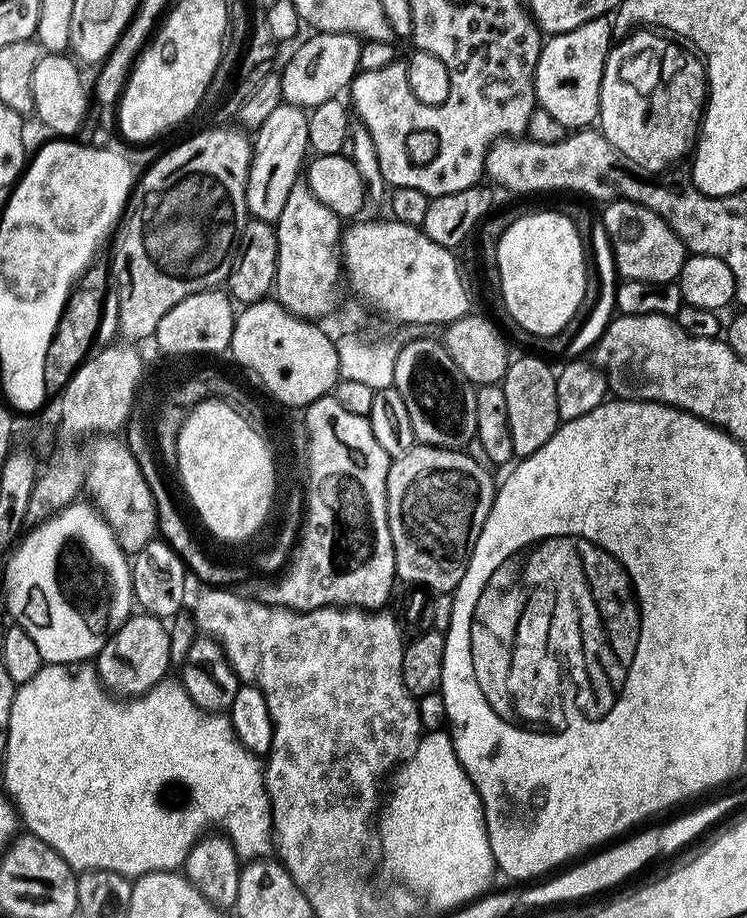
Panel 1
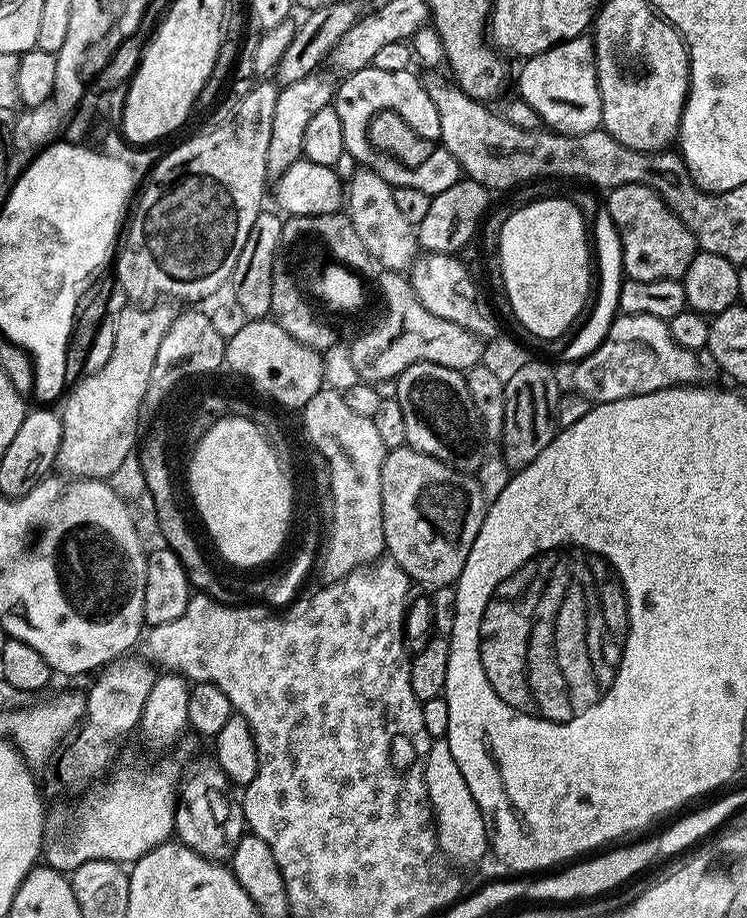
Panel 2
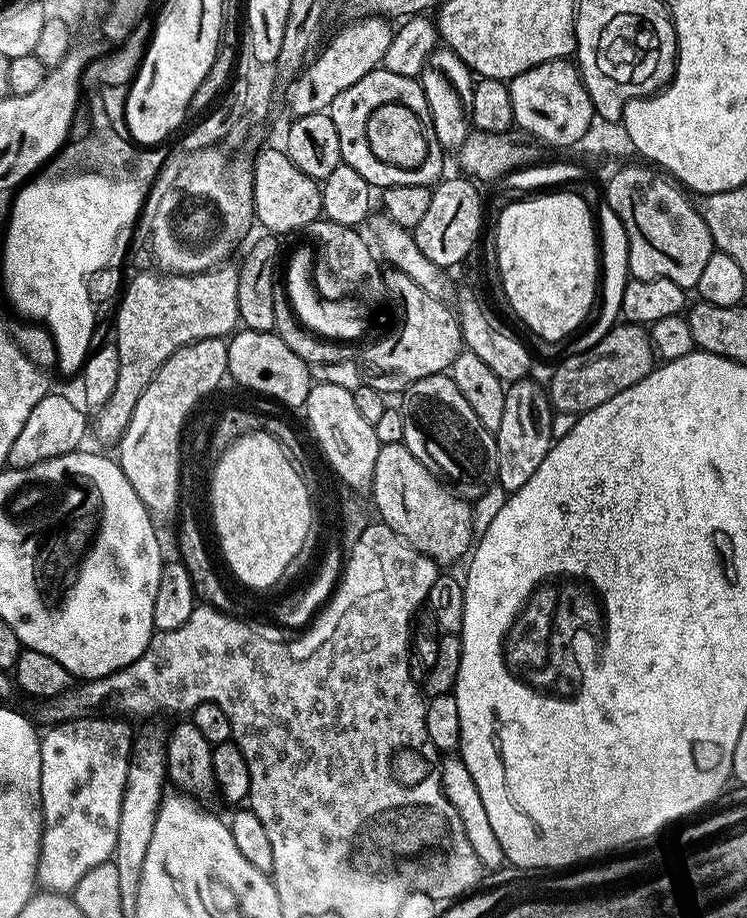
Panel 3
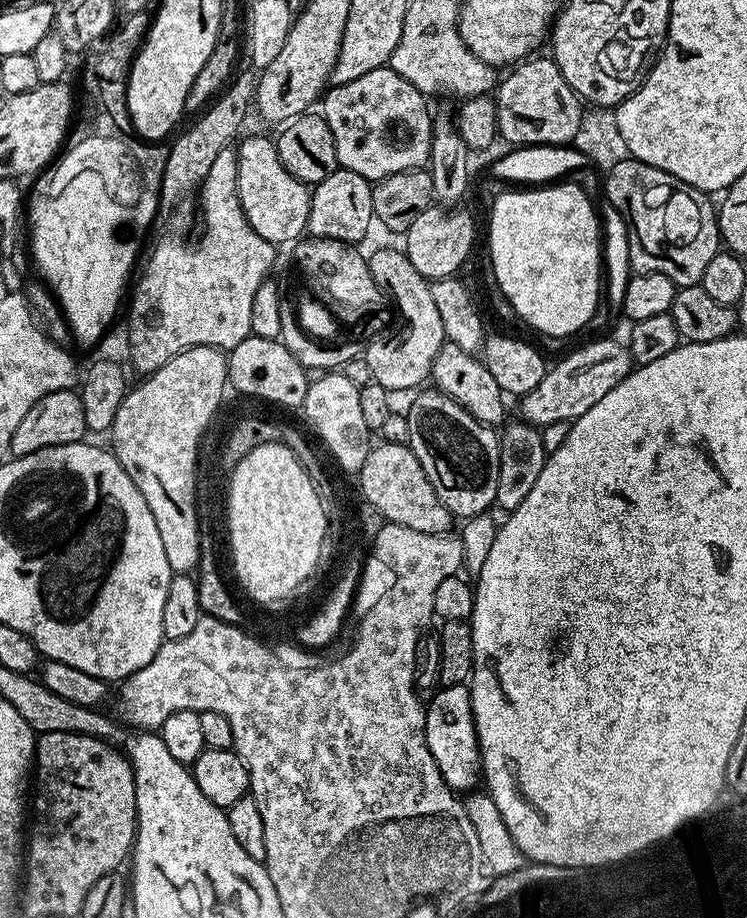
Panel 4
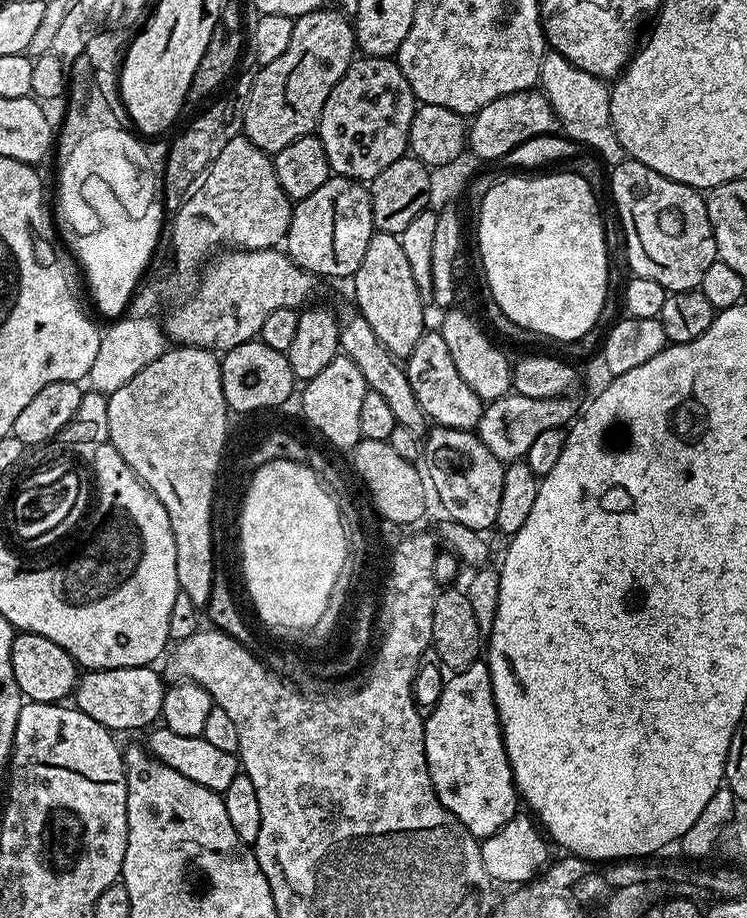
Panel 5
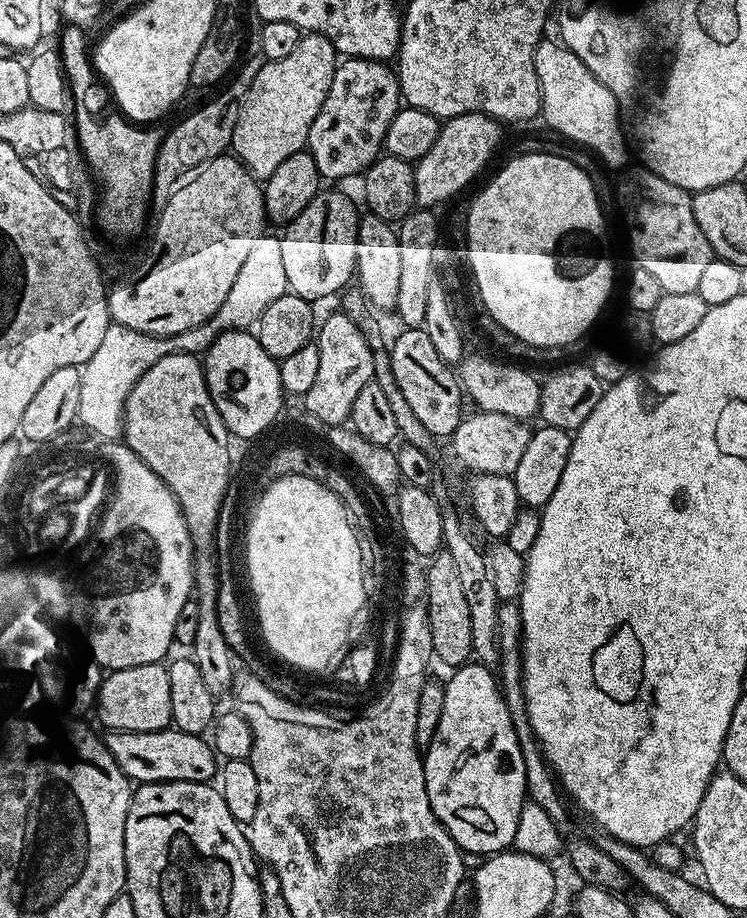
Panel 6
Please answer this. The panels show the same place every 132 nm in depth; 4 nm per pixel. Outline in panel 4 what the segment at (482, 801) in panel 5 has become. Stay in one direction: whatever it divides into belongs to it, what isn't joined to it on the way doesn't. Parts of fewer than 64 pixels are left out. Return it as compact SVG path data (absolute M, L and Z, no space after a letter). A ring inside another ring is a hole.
M450 684L439 690L441 692L437 691L424 709L426 746L430 754L434 754L434 762L438 762L438 770L449 788L472 788L482 780L480 743L472 717L472 693L464 684Z

